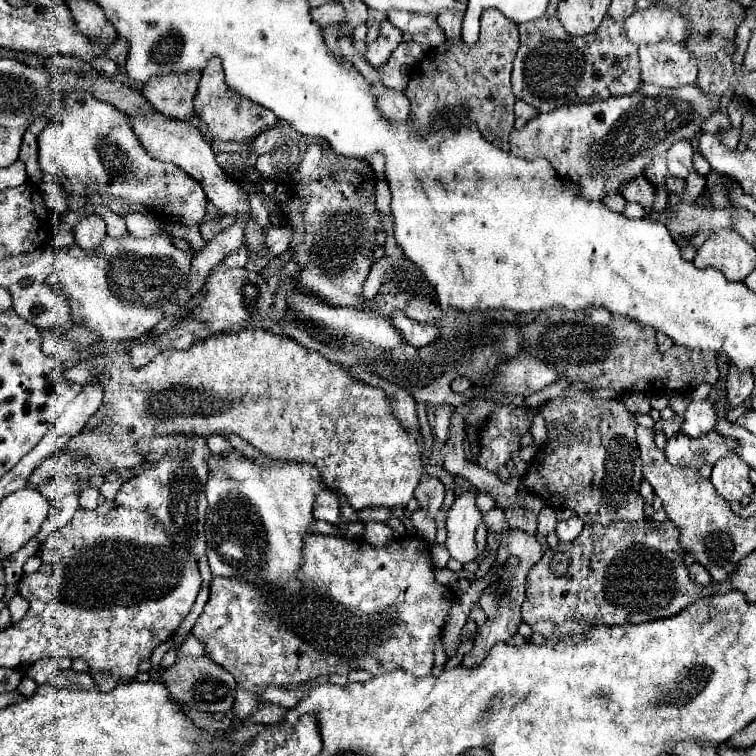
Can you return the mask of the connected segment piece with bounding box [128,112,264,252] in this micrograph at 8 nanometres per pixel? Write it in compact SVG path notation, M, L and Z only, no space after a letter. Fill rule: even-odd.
M152 112L152 114L130 114L128 116L130 122L134 124L134 134L138 136L140 144L146 148L146 152L152 156L152 158L160 158L162 162L172 162L176 166L180 166L184 172L188 172L194 180L198 180L208 196L208 200L222 212L222 214L232 214L236 218L240 218L244 214L244 230L246 230L246 244L248 244L248 252L254 252L258 246L262 246L262 240L264 240L264 230L260 226L256 226L252 220L250 220L250 210L246 206L248 202L248 194L246 190L238 184L238 182L232 182L224 170L218 166L216 162L216 154L212 152L210 144L206 142L206 138L200 134L200 130L194 126L194 124L188 124L188 122L180 122L180 120L172 120L172 118L166 118L158 112Z

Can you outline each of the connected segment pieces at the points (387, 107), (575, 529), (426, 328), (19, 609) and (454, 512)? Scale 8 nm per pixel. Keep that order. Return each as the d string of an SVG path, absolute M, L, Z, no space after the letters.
M388 90L384 96L378 98L378 108L388 120L400 122L400 120L406 120L410 114L410 100L404 92Z
M572 516L570 520L566 522L558 522L558 528L556 528L556 534L562 542L572 542L584 528L584 522L580 522L580 518Z
M396 314L396 318L392 318L392 326L398 330L398 334L410 346L416 346L416 348L422 348L422 346L430 344L440 334L440 326L438 324L420 324L416 320L406 318L404 314Z
M16 594L16 596L10 600L8 610L10 610L12 622L18 622L18 620L26 614L26 610L28 610L28 602L26 602L24 598L20 598L20 594Z
M464 494L454 500L452 508L448 510L448 520L446 520L446 550L450 552L450 558L468 564L480 560L480 552L476 546L476 526L482 520L476 500L472 494Z

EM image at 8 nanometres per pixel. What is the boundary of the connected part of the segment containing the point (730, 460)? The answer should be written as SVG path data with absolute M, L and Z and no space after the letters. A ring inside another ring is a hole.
M730 452L714 464L714 470L710 476L710 482L714 484L716 492L722 498L726 498L724 500L729 503L735 514L739 514L739 508L750 503L750 494L754 492L754 486L748 478L748 472L750 472L750 466L746 462L742 462L740 458L736 458L734 452ZM740 498L742 498L740 502L728 501L740 500Z

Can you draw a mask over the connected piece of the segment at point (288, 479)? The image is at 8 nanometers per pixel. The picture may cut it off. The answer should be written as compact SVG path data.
M240 452L222 454L222 466L210 470L210 482L206 484L206 542L208 542L208 562L214 576L228 576L248 580L252 584L278 582L292 576L300 568L304 536L308 534L314 516L312 504L316 494L324 488L320 484L320 472L308 462L278 462L278 460L252 460Z

